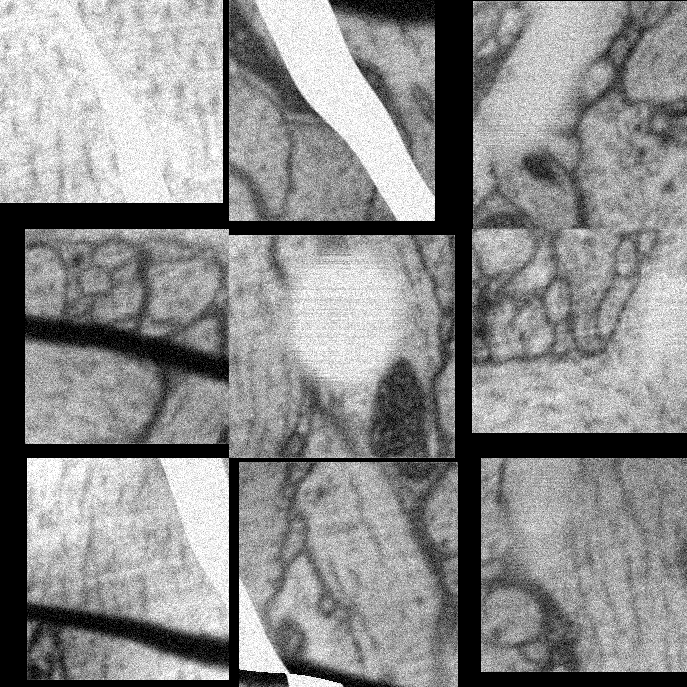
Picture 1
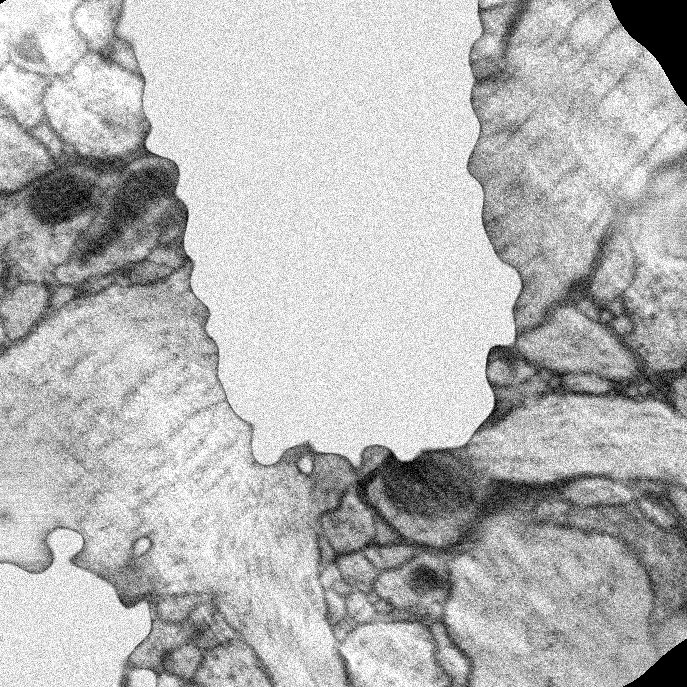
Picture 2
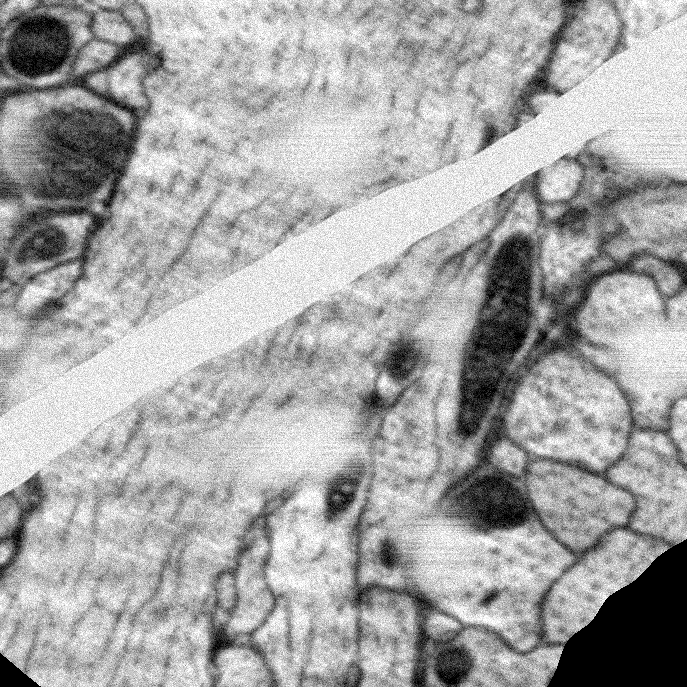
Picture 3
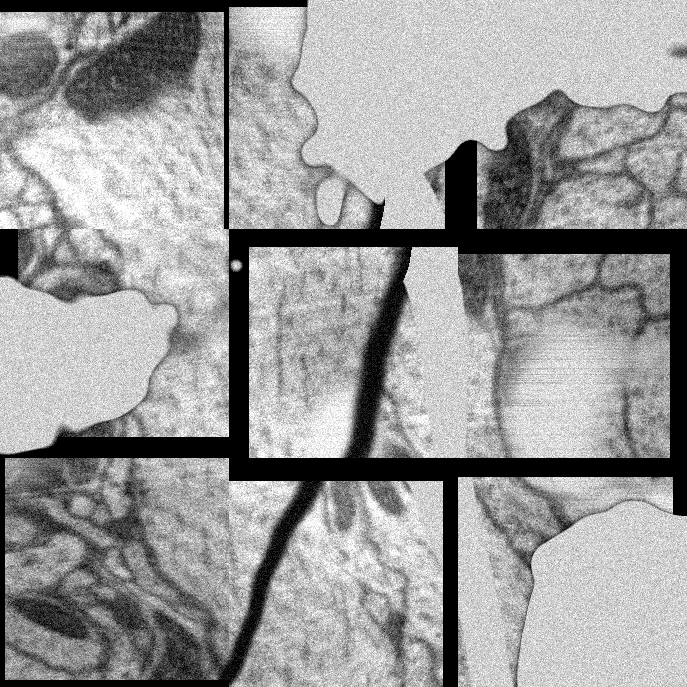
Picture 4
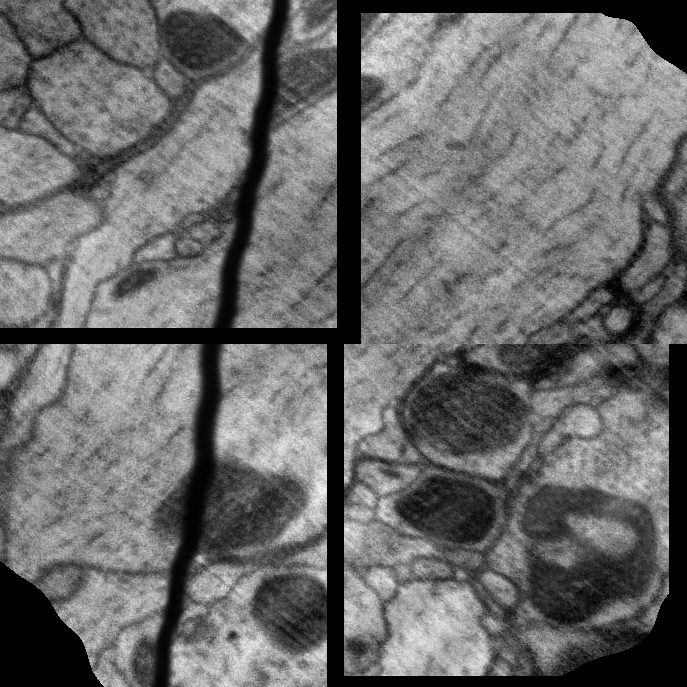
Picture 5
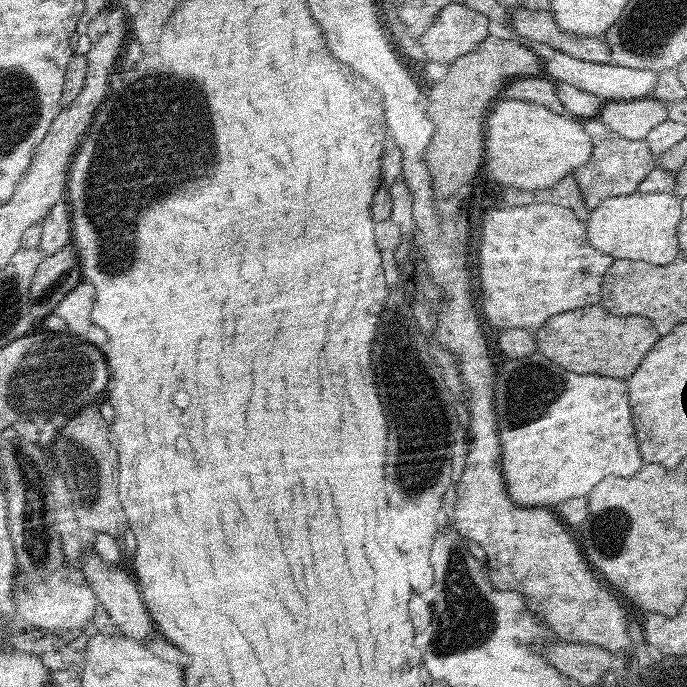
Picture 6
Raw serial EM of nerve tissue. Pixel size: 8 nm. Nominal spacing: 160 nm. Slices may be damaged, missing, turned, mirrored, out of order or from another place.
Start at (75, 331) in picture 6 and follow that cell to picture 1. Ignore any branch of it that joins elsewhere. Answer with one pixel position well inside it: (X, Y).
(188, 291)

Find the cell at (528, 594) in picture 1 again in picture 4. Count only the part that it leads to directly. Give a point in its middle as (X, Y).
(137, 560)

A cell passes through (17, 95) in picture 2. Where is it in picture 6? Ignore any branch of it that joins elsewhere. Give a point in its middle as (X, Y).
(619, 165)

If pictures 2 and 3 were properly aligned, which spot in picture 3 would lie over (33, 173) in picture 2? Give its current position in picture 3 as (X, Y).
(594, 312)

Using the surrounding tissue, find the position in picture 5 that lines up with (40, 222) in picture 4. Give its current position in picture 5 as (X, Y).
(370, 487)

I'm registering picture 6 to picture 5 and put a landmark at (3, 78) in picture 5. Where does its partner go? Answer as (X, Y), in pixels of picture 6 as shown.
(619, 219)

